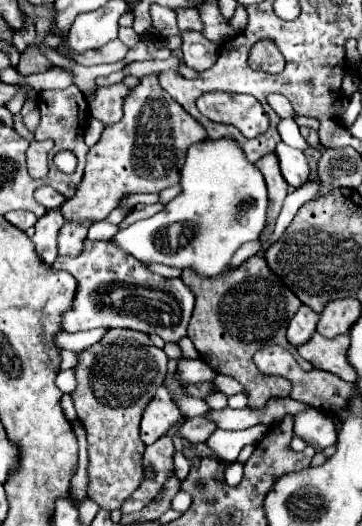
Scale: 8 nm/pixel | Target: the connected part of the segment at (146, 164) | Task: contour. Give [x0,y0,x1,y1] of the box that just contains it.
[59,75,207,255]

